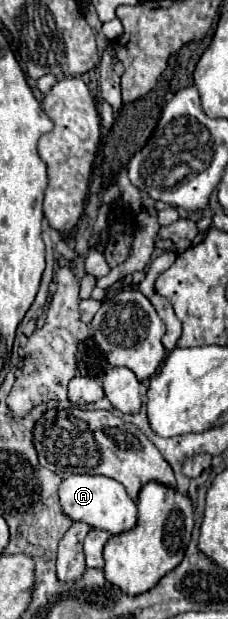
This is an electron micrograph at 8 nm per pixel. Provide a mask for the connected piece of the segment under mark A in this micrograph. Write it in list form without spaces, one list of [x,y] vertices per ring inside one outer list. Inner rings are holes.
[[[79,474],[79,476],[67,476],[59,484],[59,504],[63,512],[71,520],[87,522],[89,526],[97,530],[107,530],[111,534],[119,534],[125,530],[131,530],[137,520],[137,506],[127,496],[125,488],[107,476],[91,476],[91,474]]]

